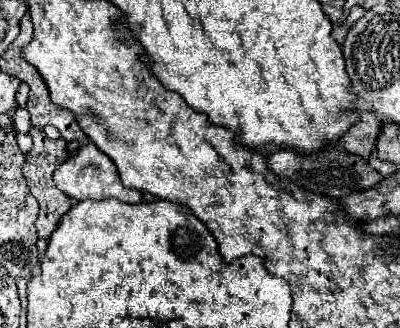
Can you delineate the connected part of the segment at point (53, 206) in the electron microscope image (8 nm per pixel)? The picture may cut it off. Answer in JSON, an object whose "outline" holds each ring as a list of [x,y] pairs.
{"outline":[[[31,128],[29,130],[29,136],[33,138],[33,148],[29,150],[29,154],[25,156],[25,164],[23,164],[23,176],[29,184],[29,190],[31,194],[37,198],[39,202],[39,216],[35,220],[35,226],[37,226],[37,232],[39,232],[39,238],[45,238],[49,240],[49,236],[53,234],[53,230],[57,228],[61,216],[71,208],[71,198],[67,194],[63,194],[55,182],[53,182],[53,172],[69,158],[69,152],[67,152],[67,142],[63,138],[59,140],[49,140],[45,136],[45,132],[41,128]]]}

